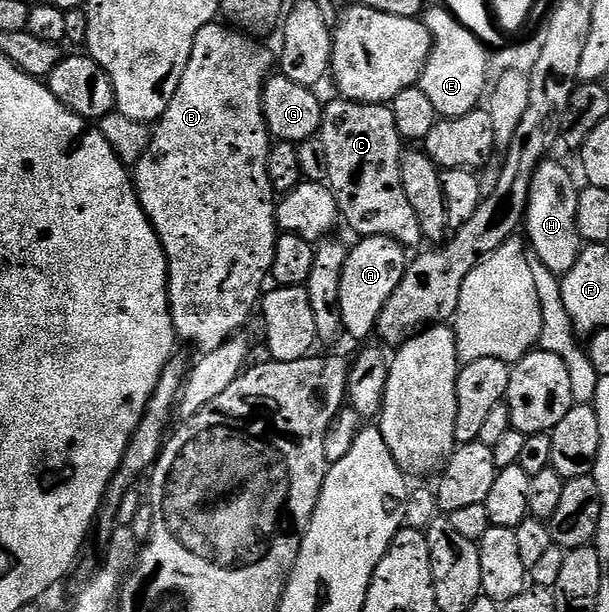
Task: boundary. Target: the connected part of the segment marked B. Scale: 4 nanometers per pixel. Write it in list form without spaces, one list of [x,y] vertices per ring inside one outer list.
[[[219,21],[205,25],[193,41],[193,53],[189,53],[189,65],[185,65],[185,73],[181,73],[181,81],[177,85],[177,93],[173,93],[173,101],[169,101],[169,109],[165,109],[165,113],[154,124],[151,144],[141,157],[141,161],[133,167],[135,196],[139,198],[141,209],[149,217],[167,258],[167,303],[171,307],[175,334],[182,342],[184,339],[185,342],[200,347],[198,350],[203,353],[217,349],[232,335],[243,329],[242,326],[250,317],[251,310],[254,307],[256,310],[264,294],[263,282],[265,284],[268,282],[273,265],[273,249],[277,238],[275,222],[277,196],[269,185],[267,176],[267,158],[273,140],[263,116],[263,86],[266,85],[273,71],[273,51],[263,43],[266,42],[243,34],[240,30]]]

